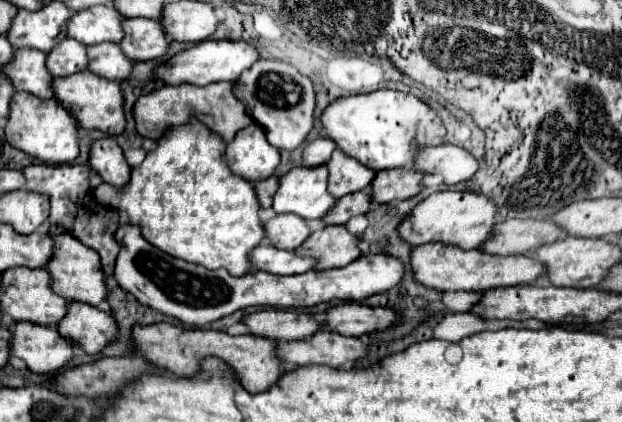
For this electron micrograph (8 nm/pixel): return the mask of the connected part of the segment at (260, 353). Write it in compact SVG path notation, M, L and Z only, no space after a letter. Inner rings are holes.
M166 322L154 324L154 326L134 326L134 342L138 348L146 352L148 360L154 360L158 368L166 368L166 372L174 376L198 376L202 374L202 360L204 358L218 358L226 362L230 374L246 388L250 394L266 392L270 390L280 376L284 376L288 370L280 366L280 356L278 356L278 344L274 340L246 334L246 336L230 336L226 332L218 330L202 330L202 328L192 328L184 330L182 326L172 326Z

